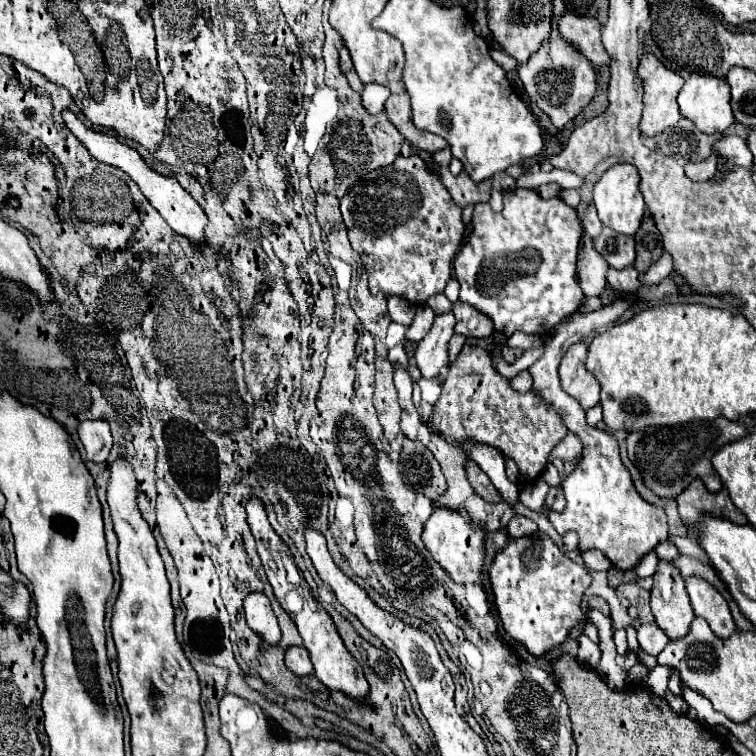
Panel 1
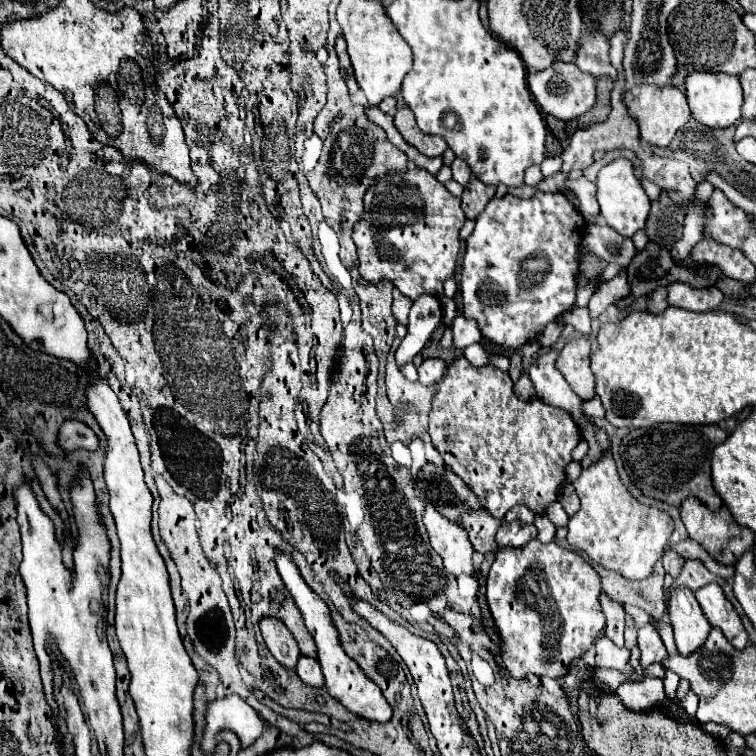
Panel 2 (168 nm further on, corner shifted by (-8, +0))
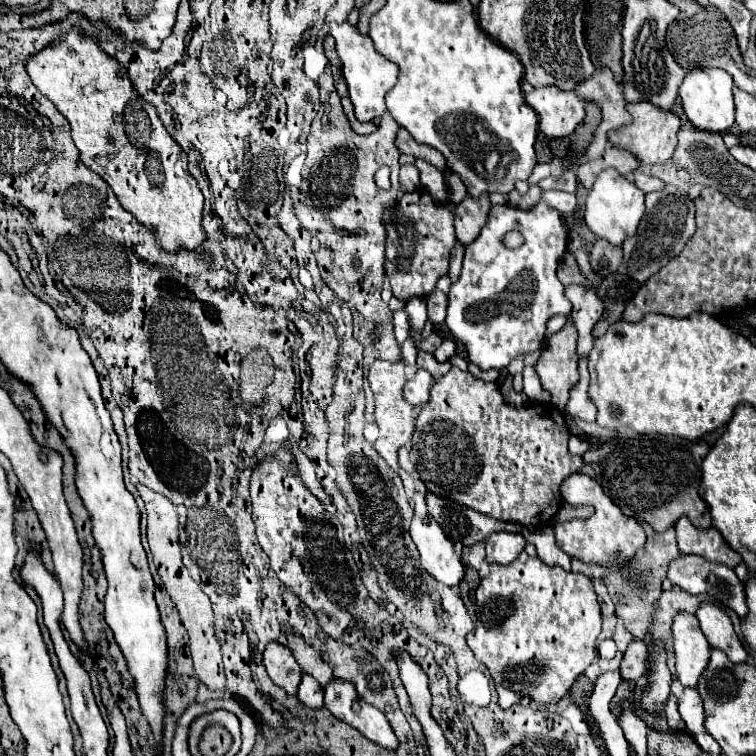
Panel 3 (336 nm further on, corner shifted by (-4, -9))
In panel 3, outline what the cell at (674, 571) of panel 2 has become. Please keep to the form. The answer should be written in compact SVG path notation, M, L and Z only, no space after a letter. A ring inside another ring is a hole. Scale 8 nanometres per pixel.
M680 555L676 561L670 563L668 567L668 579L682 587L684 591L692 593L692 595L700 595L700 593L706 593L714 599L718 599L722 605L730 607L732 611L736 611L736 615L740 619L746 619L748 615L748 605L746 605L746 593L744 593L744 583L736 577L736 573L726 567L726 565L720 565L720 563L712 563L708 561L706 557L702 555Z

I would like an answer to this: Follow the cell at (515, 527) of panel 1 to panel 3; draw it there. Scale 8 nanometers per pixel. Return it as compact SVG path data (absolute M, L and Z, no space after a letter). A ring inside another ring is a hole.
M498 531L486 541L486 561L496 565L508 565L520 555L520 551L524 551L524 547L526 541L522 535Z

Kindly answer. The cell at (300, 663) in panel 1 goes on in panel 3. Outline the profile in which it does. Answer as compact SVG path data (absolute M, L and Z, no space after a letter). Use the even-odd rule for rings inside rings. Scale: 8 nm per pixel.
M310 675L302 677L302 683L300 683L300 689L298 689L296 697L300 699L300 703L304 703L310 709L324 707L324 689Z

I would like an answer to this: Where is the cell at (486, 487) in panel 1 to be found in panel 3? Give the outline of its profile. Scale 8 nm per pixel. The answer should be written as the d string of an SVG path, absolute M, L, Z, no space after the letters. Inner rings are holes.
M452 367L444 377L440 377L434 387L430 389L430 401L420 409L418 417L416 417L416 425L414 425L414 433L412 433L412 451L416 453L418 461L416 461L416 471L420 475L420 481L426 485L426 489L438 497L448 497L464 507L472 507L474 511L478 513L484 513L484 515L490 515L494 519L500 519L500 521L514 521L514 523L520 523L520 525L532 525L532 527L546 527L546 525L552 525L554 521L554 515L558 513L560 505L562 505L562 495L560 495L560 483L572 475L572 473L578 473L584 465L584 459L580 455L570 455L568 451L568 439L570 439L570 433L568 433L568 427L566 427L566 421L562 417L562 413L552 407L552 403L534 403L534 405L528 405L528 407L512 407L504 401L500 389L496 383L486 383L482 379L474 379L468 371L460 371L458 367Z

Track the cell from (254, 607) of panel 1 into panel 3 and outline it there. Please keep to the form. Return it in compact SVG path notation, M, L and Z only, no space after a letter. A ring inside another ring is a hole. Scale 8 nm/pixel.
M270 643L264 651L264 667L272 683L282 687L290 697L296 695L302 679L302 669L288 651L288 647L280 643Z

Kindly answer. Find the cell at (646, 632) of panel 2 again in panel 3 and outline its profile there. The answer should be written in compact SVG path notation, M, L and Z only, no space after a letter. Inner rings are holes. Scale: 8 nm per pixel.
M632 641L628 649L624 651L624 659L620 663L620 675L624 681L638 681L646 675L648 667L644 663L646 659L646 643L644 641Z

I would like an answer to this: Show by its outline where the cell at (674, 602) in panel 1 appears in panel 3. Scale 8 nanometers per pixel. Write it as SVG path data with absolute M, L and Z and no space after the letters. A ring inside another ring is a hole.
M690 613L676 615L672 631L678 679L684 687L696 689L698 679L710 659L710 645L698 627L696 615Z

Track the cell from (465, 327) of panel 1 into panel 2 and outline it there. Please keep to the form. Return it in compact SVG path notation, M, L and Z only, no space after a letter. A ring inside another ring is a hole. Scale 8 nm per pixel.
M464 314L456 316L452 330L454 330L454 348L466 348L466 346L482 340L482 330L476 324L476 320L466 318Z

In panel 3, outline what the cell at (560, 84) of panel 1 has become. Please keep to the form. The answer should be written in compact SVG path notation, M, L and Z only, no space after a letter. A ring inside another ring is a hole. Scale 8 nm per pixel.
M528 87L524 97L538 115L540 131L550 139L570 135L584 119L584 99L574 91L560 91L558 87Z

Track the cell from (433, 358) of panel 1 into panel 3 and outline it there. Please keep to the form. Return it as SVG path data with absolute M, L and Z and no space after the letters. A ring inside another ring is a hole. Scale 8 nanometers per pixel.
M418 369L416 377L404 385L404 391L402 391L404 399L414 407L426 405L430 399L430 381L432 381L432 375L424 369Z

